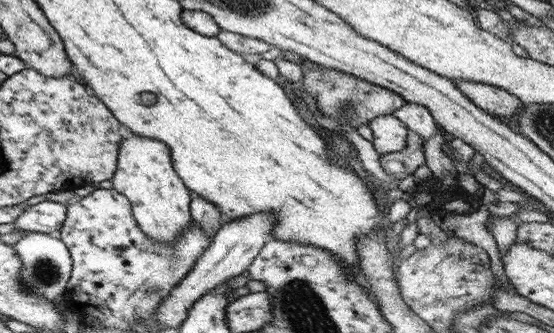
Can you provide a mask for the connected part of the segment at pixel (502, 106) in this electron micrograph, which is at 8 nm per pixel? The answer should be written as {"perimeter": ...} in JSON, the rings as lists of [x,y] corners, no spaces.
{"perimeter":[[[457,80],[454,83],[456,84],[456,87],[467,96],[467,98],[470,98],[471,101],[475,103],[475,105],[486,110],[493,116],[508,118],[513,115],[514,112],[517,112],[519,107],[523,107],[523,102],[521,102],[520,98],[517,98],[514,94],[511,94],[502,88],[473,81]]]}

